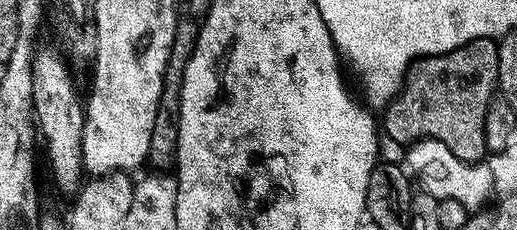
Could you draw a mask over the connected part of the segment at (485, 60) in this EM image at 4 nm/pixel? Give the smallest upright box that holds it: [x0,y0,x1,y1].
[383,38,499,162]

